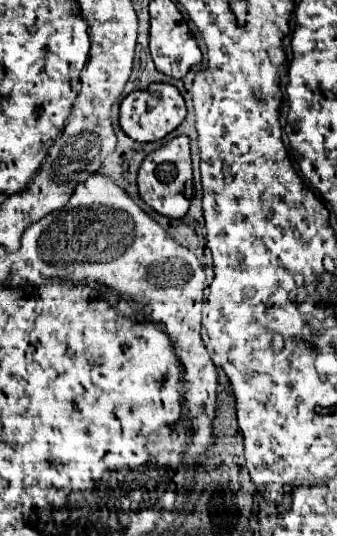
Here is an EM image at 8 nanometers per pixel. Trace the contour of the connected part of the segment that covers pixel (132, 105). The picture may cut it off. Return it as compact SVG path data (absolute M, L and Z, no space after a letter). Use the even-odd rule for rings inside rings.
M150 84L146 90L134 90L120 104L120 128L138 142L156 142L176 130L186 116L186 104L176 86Z

